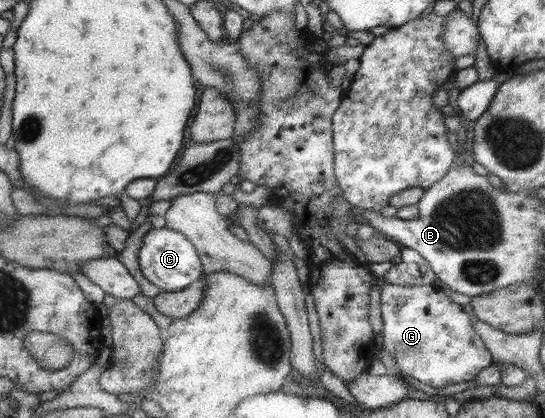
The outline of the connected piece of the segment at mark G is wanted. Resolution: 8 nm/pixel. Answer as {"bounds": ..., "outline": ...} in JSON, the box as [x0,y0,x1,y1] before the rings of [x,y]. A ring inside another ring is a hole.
{"bounds":[380,283,492,390],"outline":[[[386,283],[380,289],[380,317],[382,320],[382,345],[384,355],[390,355],[394,361],[393,374],[400,378],[410,377],[437,390],[444,385],[454,385],[470,381],[478,371],[490,366],[492,358],[480,337],[474,332],[470,318],[463,307],[450,300],[444,289],[432,285],[400,286]]]}

